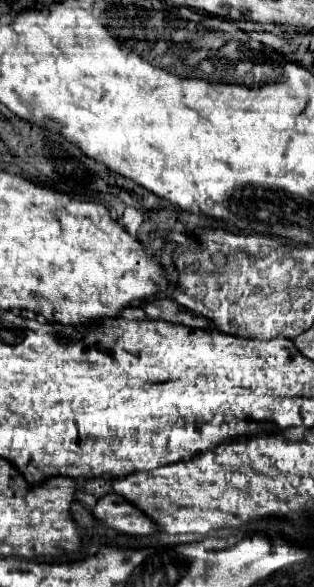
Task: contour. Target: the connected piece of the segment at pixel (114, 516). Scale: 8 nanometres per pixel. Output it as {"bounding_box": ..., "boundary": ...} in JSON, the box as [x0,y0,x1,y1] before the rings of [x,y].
{"bounding_box":[93,493,139,535],"boundary":[[[117,493],[101,497],[93,509],[93,515],[111,529],[139,535],[139,513],[135,505],[131,501],[125,501]]]}

